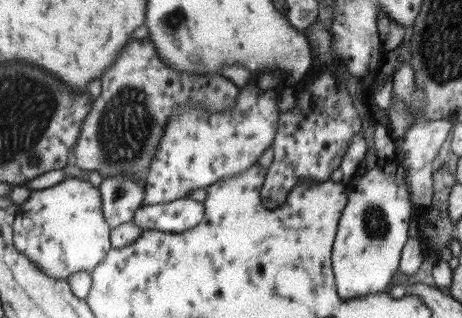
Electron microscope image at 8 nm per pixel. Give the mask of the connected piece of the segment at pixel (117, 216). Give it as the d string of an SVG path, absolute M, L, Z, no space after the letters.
M122 173L106 176L101 178L98 188L102 216L110 230L129 222L141 206L143 185L132 176Z

